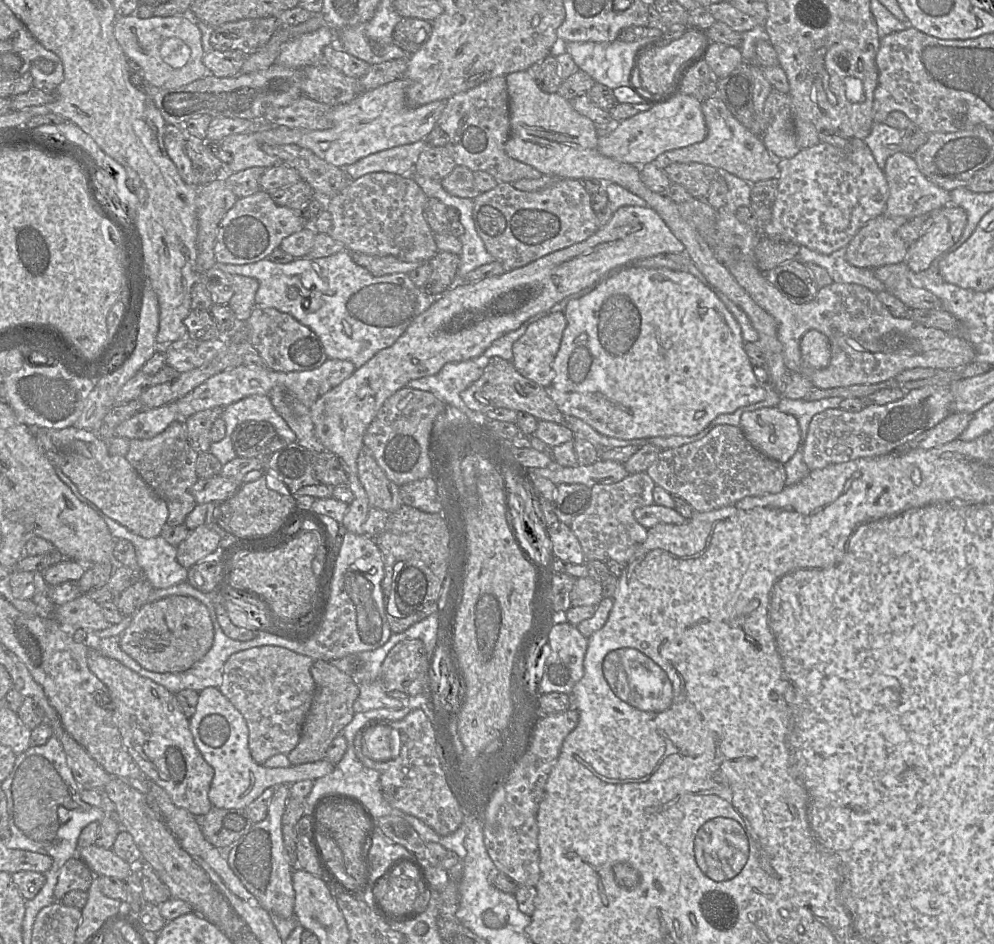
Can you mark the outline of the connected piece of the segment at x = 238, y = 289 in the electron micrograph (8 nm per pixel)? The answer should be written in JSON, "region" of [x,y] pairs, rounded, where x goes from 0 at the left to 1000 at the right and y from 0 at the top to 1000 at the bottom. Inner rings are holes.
{"region":[[[229,291],[235,311],[229,324],[235,332],[239,343],[246,343],[257,323],[257,311],[261,304],[258,296],[241,291]]]}

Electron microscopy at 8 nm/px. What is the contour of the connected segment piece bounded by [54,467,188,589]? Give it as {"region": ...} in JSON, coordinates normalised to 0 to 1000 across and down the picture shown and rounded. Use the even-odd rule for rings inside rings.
{"region":[[[54,495],[58,506],[67,514],[72,522],[84,533],[93,538],[108,555],[111,565],[116,571],[126,571],[132,574],[136,581],[138,596],[145,606],[145,612],[149,614],[156,624],[165,624],[188,615],[189,603],[178,594],[178,579],[170,576],[162,567],[154,570],[145,570],[133,565],[127,558],[107,547],[95,533],[82,525],[74,512],[61,499]]]}

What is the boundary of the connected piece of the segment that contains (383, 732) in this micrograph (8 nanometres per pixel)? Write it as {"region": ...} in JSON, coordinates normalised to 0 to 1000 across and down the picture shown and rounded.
{"region":[[[373,768],[364,781],[365,798],[375,806],[388,807],[402,798],[402,781],[390,768]]]}

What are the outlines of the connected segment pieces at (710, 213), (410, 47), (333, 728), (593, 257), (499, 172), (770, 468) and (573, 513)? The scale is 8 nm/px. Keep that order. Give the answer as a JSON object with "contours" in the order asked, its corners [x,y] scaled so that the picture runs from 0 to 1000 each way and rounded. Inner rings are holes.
{"contours":[[[[698,210],[682,215],[685,229],[696,237],[704,247],[707,254],[739,294],[741,300],[756,316],[782,341],[782,355],[788,365],[788,379],[792,391],[796,394],[809,395],[818,409],[824,412],[834,412],[858,408],[874,408],[889,404],[898,404],[906,394],[920,390],[941,390],[955,392],[969,389],[982,379],[981,369],[965,354],[952,352],[947,349],[930,345],[916,337],[899,336],[883,317],[882,311],[863,301],[838,299],[824,306],[822,313],[814,320],[802,322],[795,319],[771,296],[757,273],[748,272],[742,263],[728,260],[721,246],[721,222],[708,211]],[[813,350],[822,350],[834,360],[836,380],[831,390],[816,391],[807,383],[805,361]]],[[[404,19],[396,29],[396,47],[410,58],[420,55],[433,40],[435,23],[421,19]]],[[[316,699],[313,715],[317,722],[317,734],[311,754],[305,766],[302,784],[289,799],[293,810],[317,807],[326,804],[334,784],[350,768],[357,754],[355,746],[361,736],[361,727],[354,717],[331,700]]],[[[627,218],[620,222],[614,233],[586,256],[555,267],[526,283],[502,292],[480,299],[459,299],[426,332],[421,334],[407,352],[390,369],[379,373],[366,387],[341,408],[322,419],[312,431],[320,466],[328,478],[341,484],[349,502],[349,514],[355,521],[355,531],[350,535],[344,555],[348,563],[365,565],[365,555],[372,539],[369,522],[360,505],[359,485],[366,474],[368,454],[386,425],[399,413],[409,409],[412,403],[439,396],[452,383],[464,383],[479,379],[504,356],[521,349],[528,340],[552,328],[572,313],[578,311],[598,300],[605,300],[613,291],[637,276],[663,269],[689,268],[688,258],[655,219]]],[[[507,81],[494,83],[452,104],[440,132],[451,143],[449,157],[459,175],[469,176],[476,182],[488,181],[501,194],[539,190],[546,185],[537,177],[512,166],[508,160],[508,151],[513,143],[513,115]]],[[[721,450],[702,467],[667,477],[650,501],[659,514],[688,529],[701,542],[735,536],[749,526],[781,523],[791,515],[790,493],[767,481],[751,465],[744,451],[735,450]]],[[[561,513],[556,531],[561,551],[573,557],[576,550],[593,535],[595,517],[588,513]]]]}

